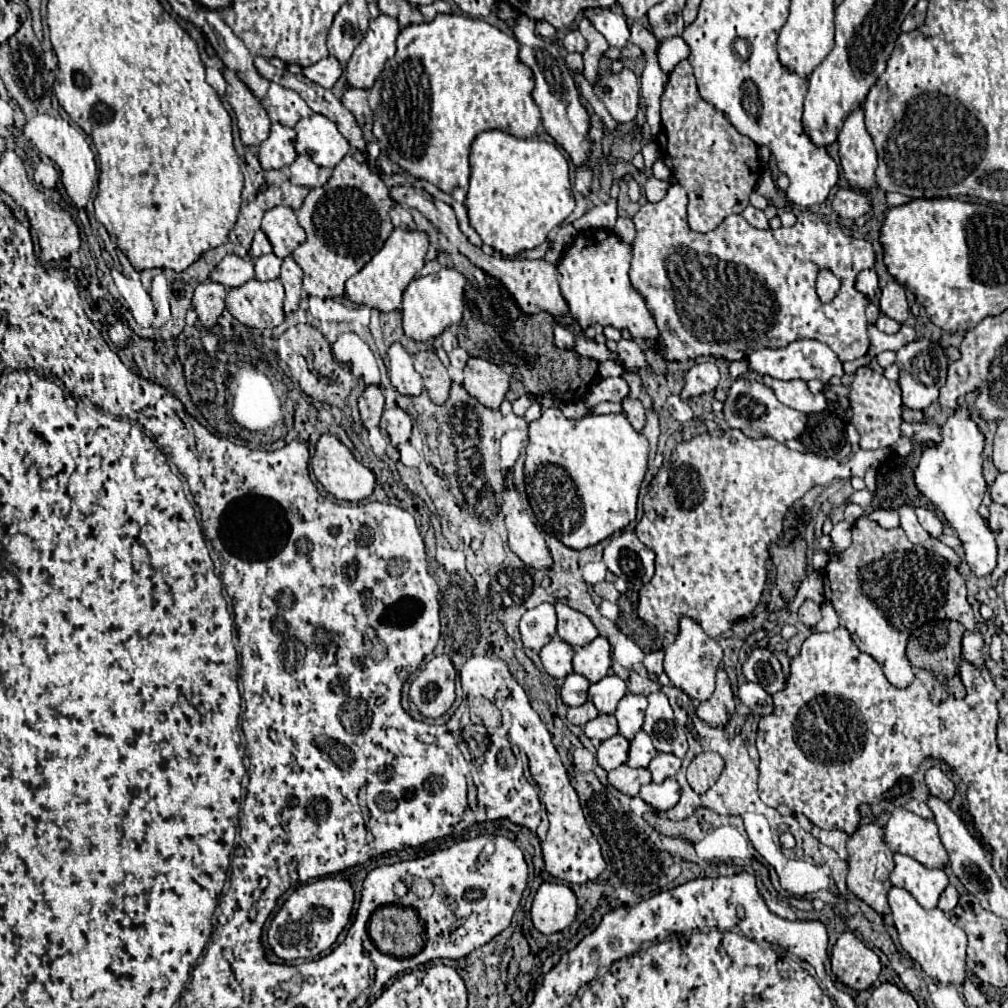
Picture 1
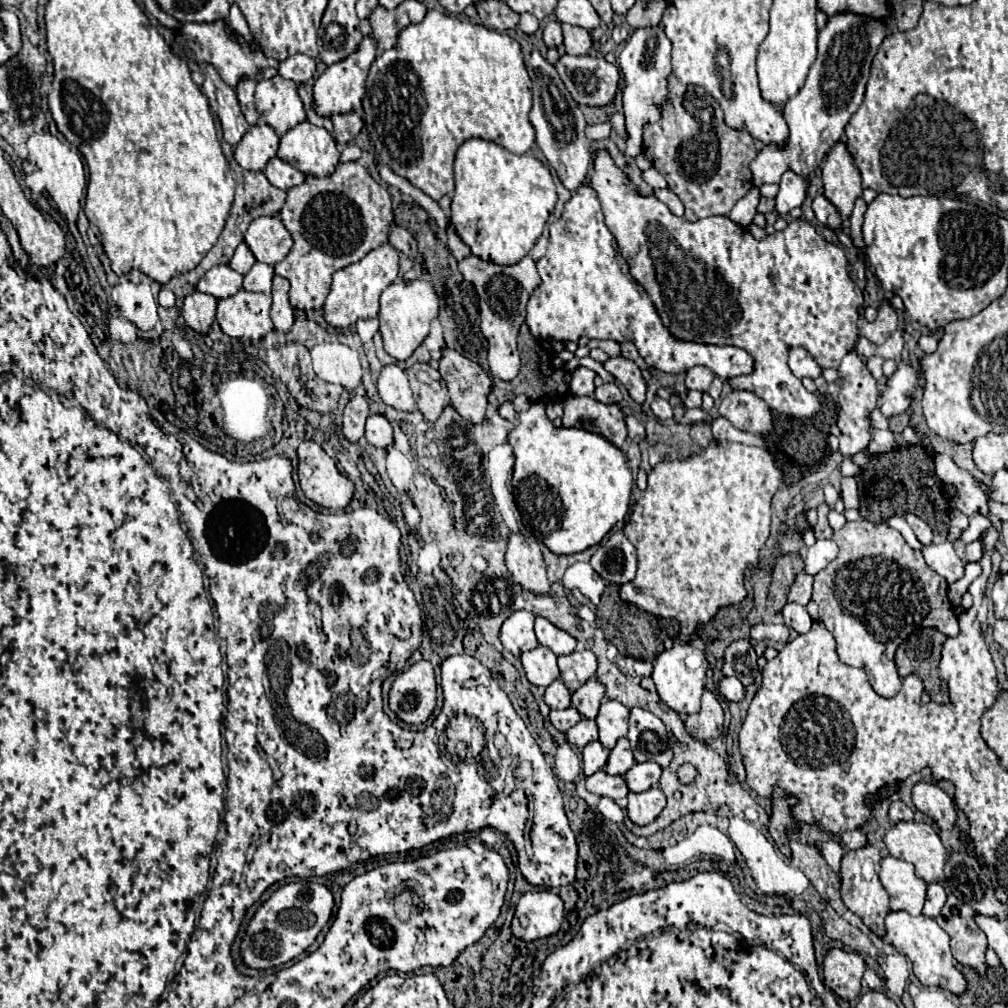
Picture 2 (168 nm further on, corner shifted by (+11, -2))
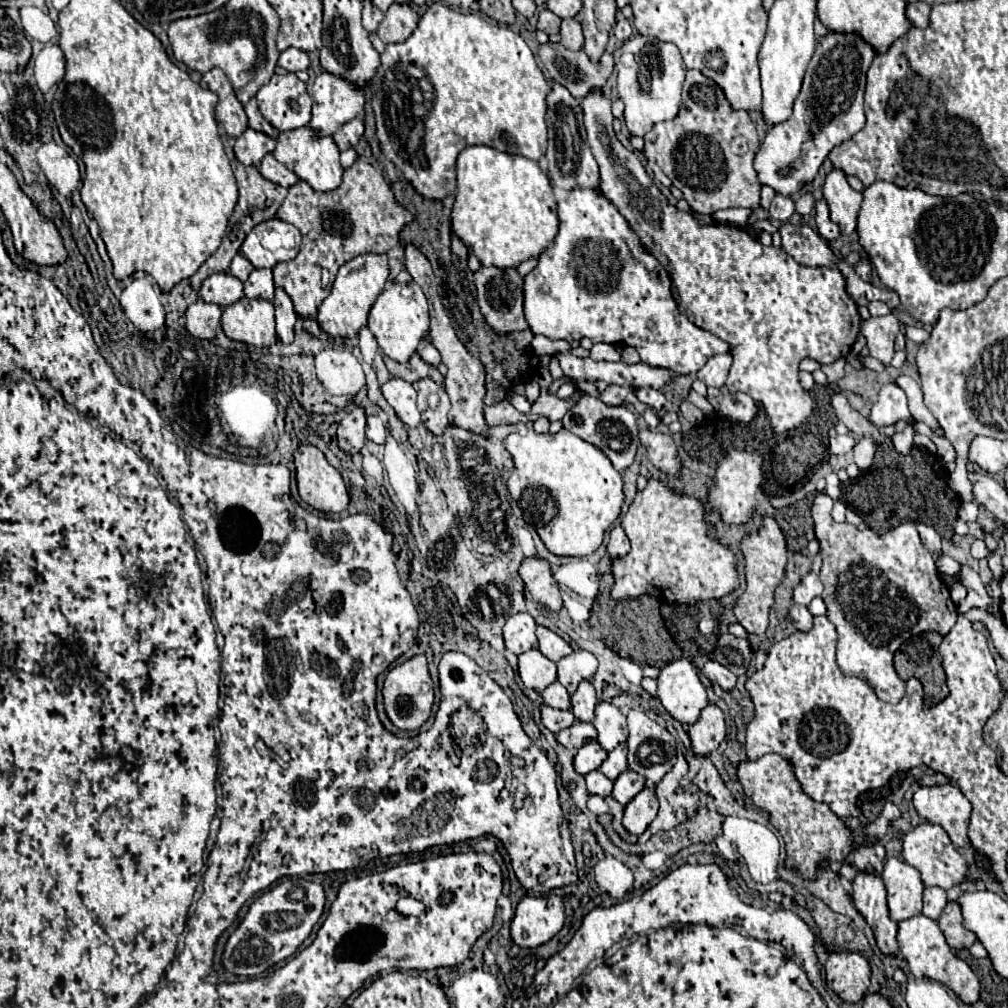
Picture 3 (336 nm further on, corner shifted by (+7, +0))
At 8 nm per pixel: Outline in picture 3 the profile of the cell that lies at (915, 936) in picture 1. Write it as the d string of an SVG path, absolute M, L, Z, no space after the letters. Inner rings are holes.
M919 914L919 916L913 916L909 920L899 922L897 942L899 942L899 950L901 950L903 958L909 962L909 970L913 972L915 978L929 978L929 980L937 980L937 982L945 984L965 1004L973 1004L979 1000L979 978L977 978L977 974L967 966L967 962L963 962L961 958L957 958L951 952L937 920Z

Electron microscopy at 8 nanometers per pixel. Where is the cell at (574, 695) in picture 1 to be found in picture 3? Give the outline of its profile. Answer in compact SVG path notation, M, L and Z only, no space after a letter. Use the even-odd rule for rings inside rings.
M553 682L549 684L543 692L541 692L543 700L547 706L551 708L559 708L559 710L571 710L571 696L565 690L565 686L561 682Z

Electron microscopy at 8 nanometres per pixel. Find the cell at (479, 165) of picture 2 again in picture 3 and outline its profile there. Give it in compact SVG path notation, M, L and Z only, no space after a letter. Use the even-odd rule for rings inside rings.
M467 146L457 158L457 194L451 212L453 232L483 266L517 268L531 256L539 256L557 234L557 204L549 176L535 160L511 156L491 146Z

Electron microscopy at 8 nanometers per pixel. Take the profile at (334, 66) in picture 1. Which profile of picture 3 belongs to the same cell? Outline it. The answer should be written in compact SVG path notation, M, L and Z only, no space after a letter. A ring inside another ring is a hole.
M289 48L285 52L281 52L279 62L281 68L285 68L287 72L299 72L299 70L309 70L309 56L303 50L297 48Z

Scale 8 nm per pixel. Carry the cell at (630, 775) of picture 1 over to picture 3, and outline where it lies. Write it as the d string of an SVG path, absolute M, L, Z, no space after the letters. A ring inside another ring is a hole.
M595 770L595 772L589 772L587 776L585 776L585 780L587 780L587 790L589 790L589 794L599 794L599 796L611 796L611 792L613 792L613 780L609 780L603 772L599 772L599 770Z

